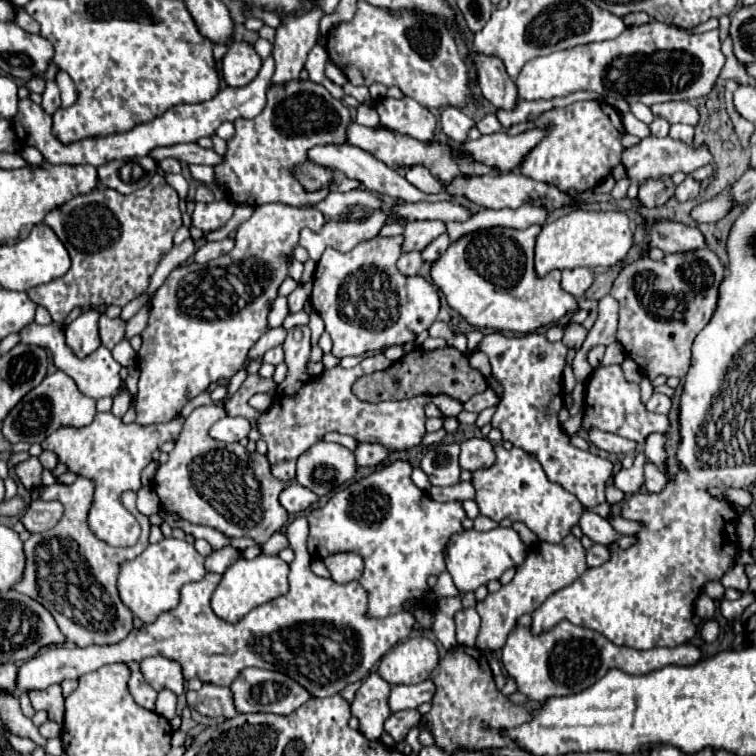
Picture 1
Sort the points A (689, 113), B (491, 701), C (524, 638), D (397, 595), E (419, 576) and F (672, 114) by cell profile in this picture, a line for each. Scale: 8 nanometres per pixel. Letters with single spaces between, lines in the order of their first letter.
A F
B
C
D E

